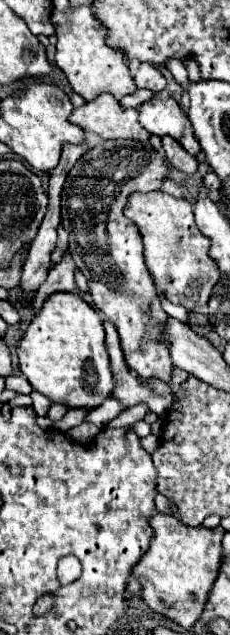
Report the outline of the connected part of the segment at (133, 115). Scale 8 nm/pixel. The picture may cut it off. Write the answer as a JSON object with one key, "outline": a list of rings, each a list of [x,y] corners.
{"outline":[[[101,94],[85,106],[75,108],[69,122],[77,124],[85,132],[99,134],[105,140],[149,140],[149,132],[145,132],[145,128],[139,124],[137,110],[123,110],[109,94]]]}

